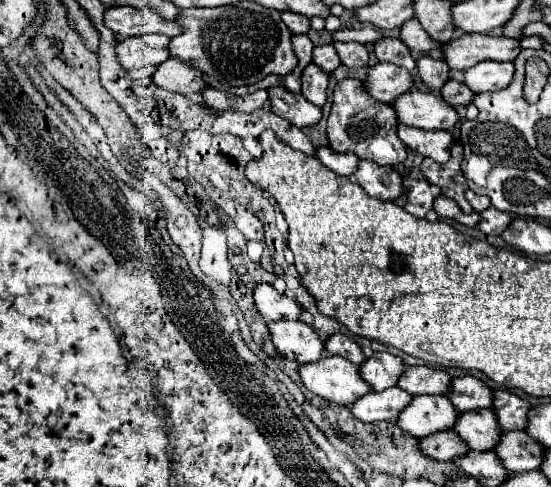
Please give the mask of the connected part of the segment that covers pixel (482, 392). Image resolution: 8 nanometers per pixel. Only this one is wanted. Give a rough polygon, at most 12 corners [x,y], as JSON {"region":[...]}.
{"region":[[477,377],[451,383],[447,395],[461,411],[493,407],[493,391]]}

